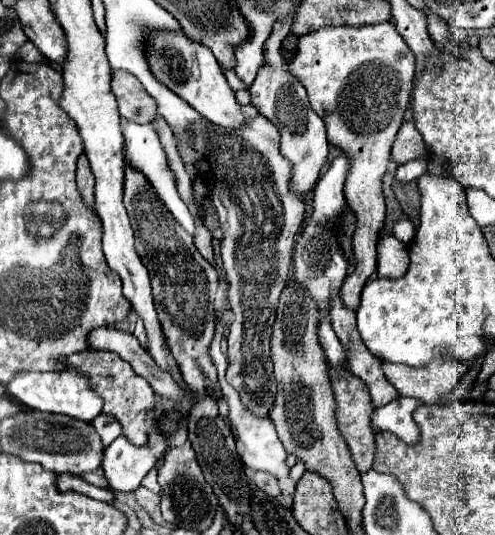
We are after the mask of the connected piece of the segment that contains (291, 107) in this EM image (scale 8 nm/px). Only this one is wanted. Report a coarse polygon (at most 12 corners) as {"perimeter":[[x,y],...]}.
{"perimeter":[[293,17],[265,45],[251,105],[281,133],[289,191],[315,187],[327,161],[323,119],[279,53]]}

